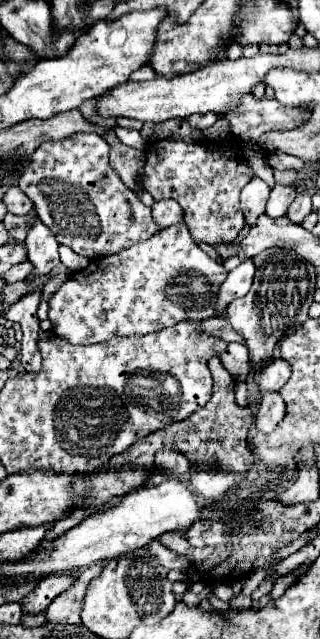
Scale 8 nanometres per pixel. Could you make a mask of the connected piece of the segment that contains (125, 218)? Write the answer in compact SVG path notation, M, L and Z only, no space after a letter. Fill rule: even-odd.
M78 133L59 142L45 141L29 156L23 176L19 176L19 188L33 200L35 212L43 224L51 228L57 242L69 246L79 256L89 260L99 256L117 254L119 250L131 248L137 242L151 238L161 228L151 218L151 208L145 206L135 192L125 188L125 184L115 176L109 164L109 144L103 136L95 133Z

